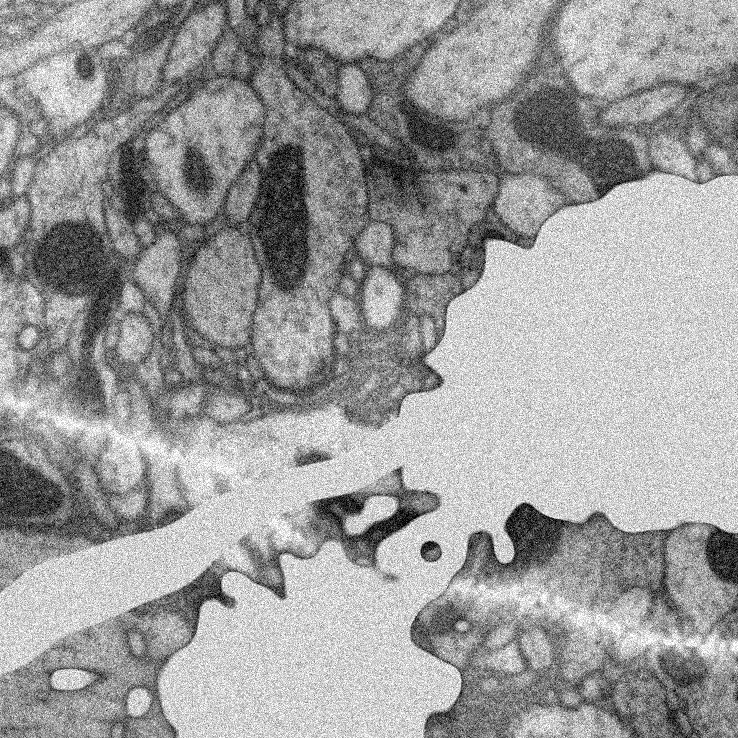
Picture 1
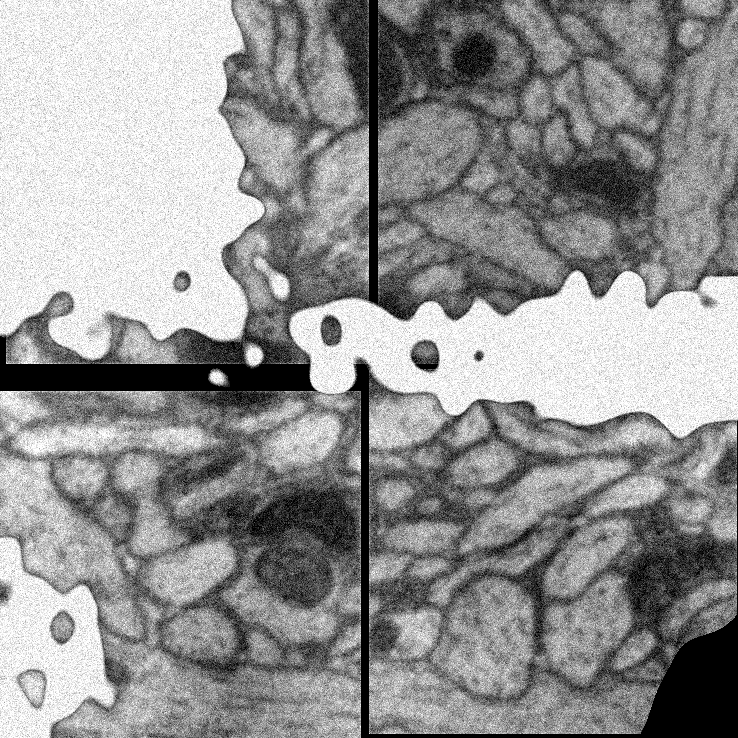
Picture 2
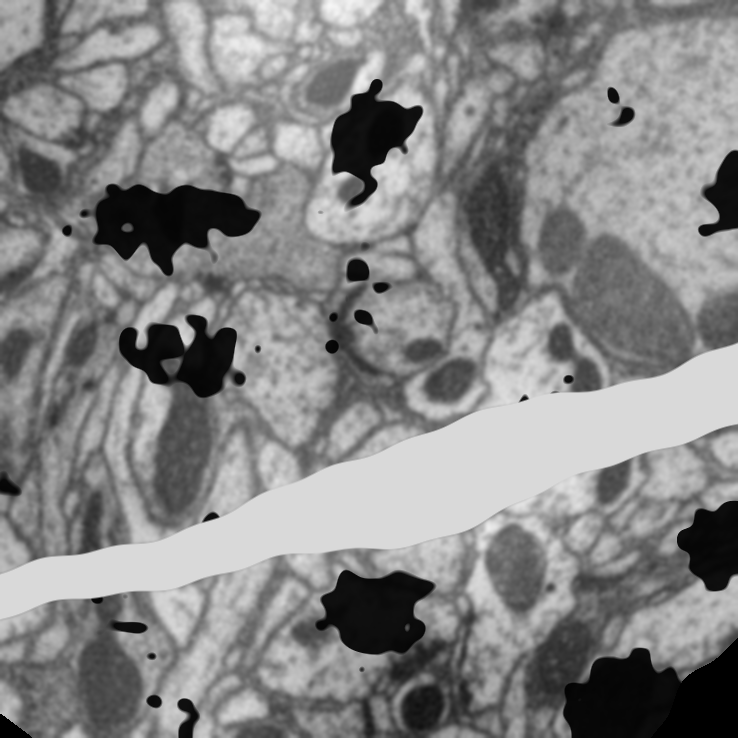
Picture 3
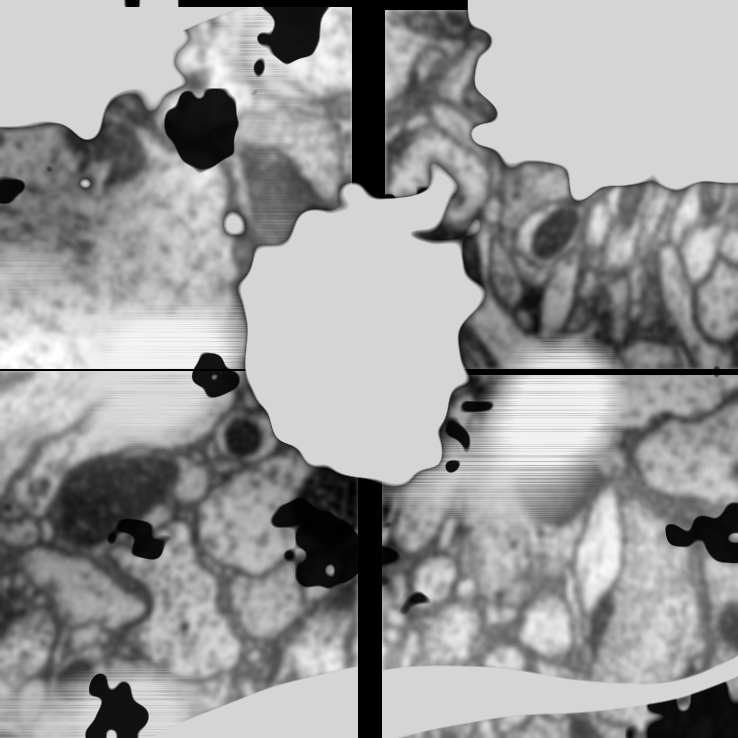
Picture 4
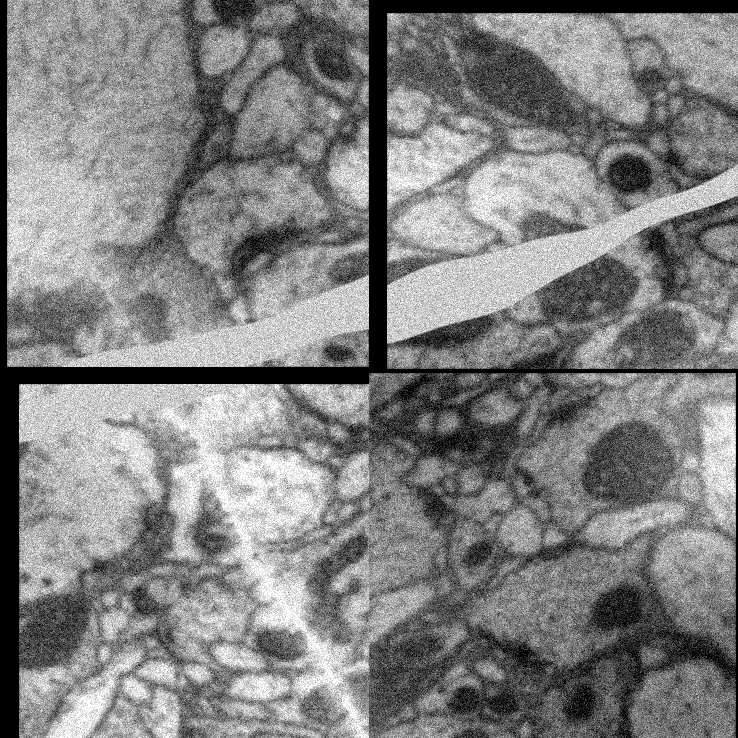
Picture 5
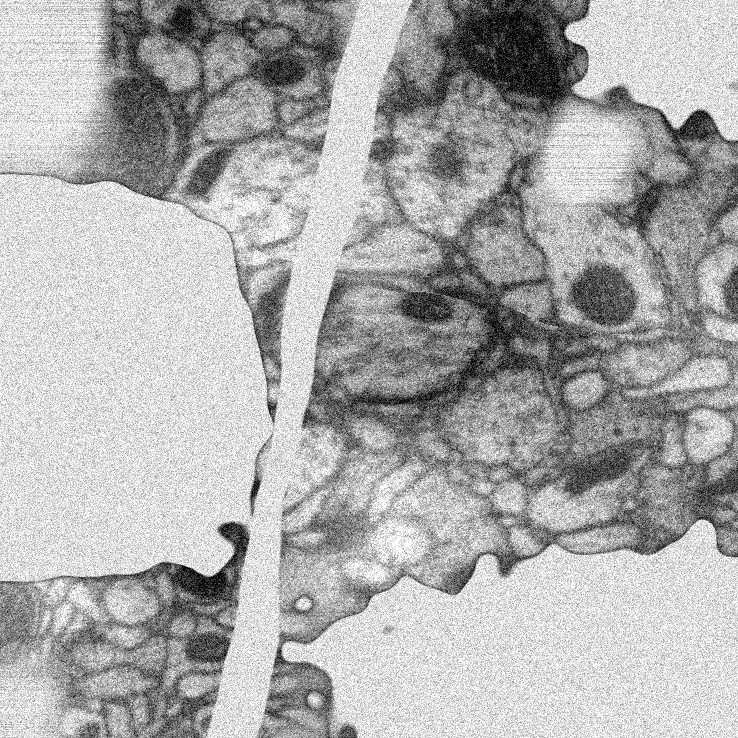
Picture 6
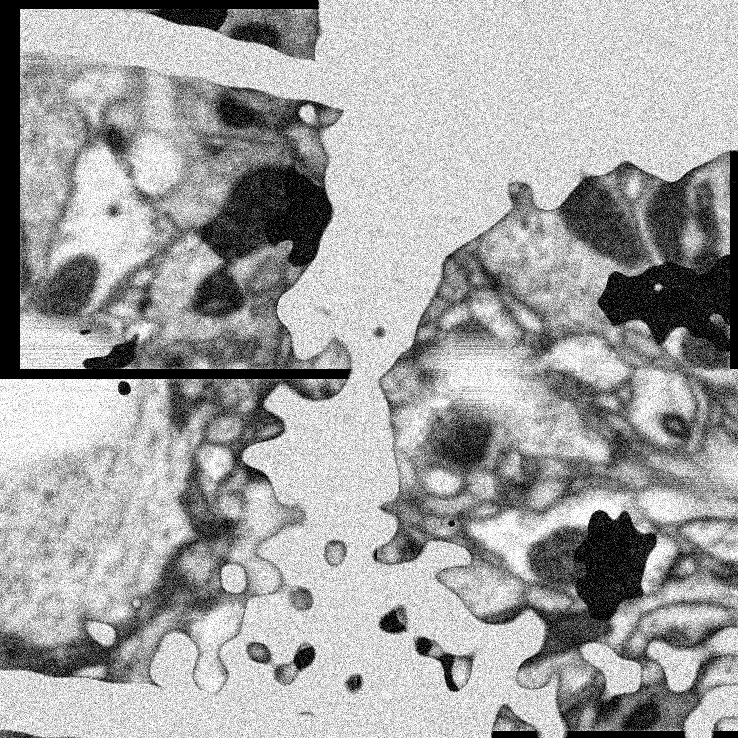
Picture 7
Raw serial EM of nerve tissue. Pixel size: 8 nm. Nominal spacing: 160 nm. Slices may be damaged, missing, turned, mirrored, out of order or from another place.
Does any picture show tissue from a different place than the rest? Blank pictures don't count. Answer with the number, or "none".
2

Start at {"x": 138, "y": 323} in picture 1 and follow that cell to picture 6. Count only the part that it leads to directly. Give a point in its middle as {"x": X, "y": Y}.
{"x": 420, "y": 55}

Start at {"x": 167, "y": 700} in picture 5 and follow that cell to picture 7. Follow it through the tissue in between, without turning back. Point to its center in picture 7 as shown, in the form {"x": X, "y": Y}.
{"x": 487, "y": 308}

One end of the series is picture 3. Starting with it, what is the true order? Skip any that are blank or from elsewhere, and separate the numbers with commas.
3, 6, 4, 5, 7, 1

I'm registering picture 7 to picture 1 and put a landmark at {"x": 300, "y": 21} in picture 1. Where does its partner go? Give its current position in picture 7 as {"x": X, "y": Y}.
{"x": 719, "y": 615}

